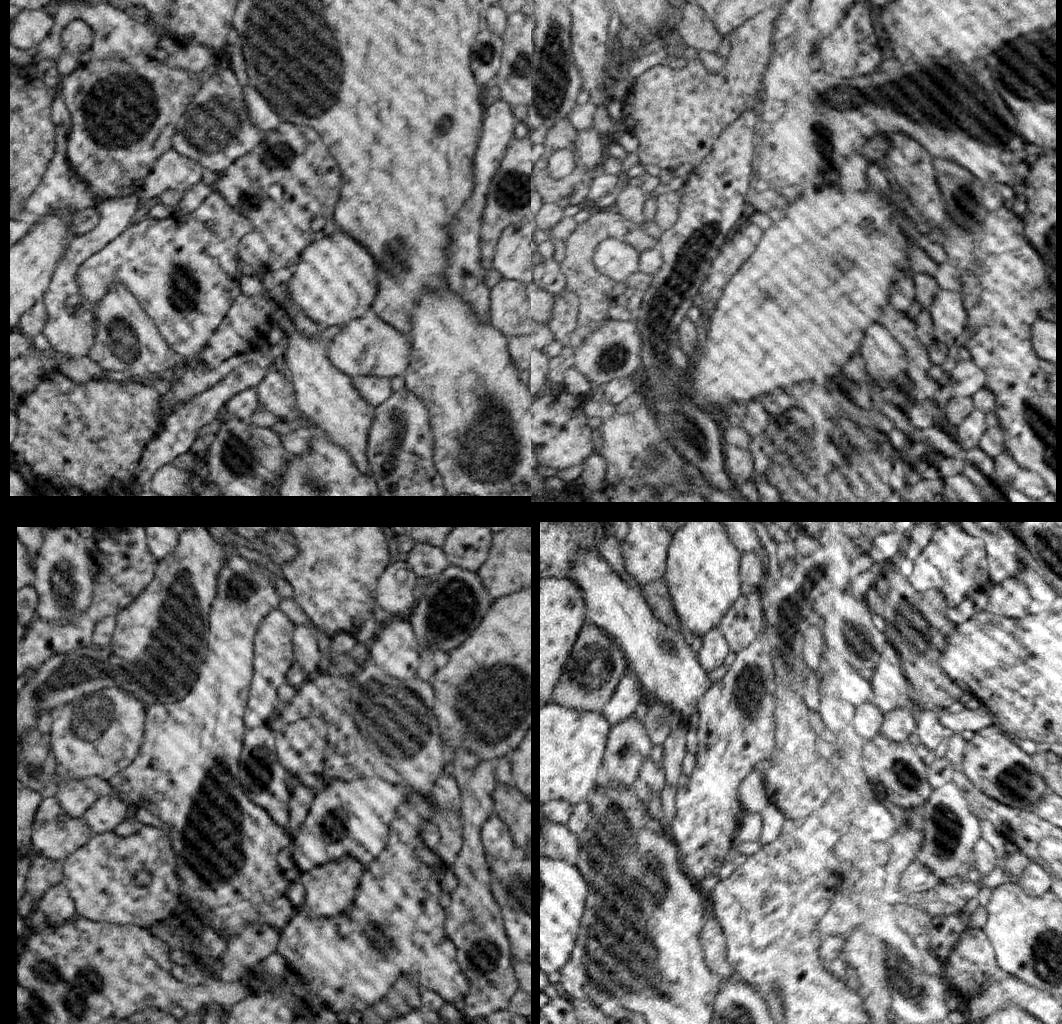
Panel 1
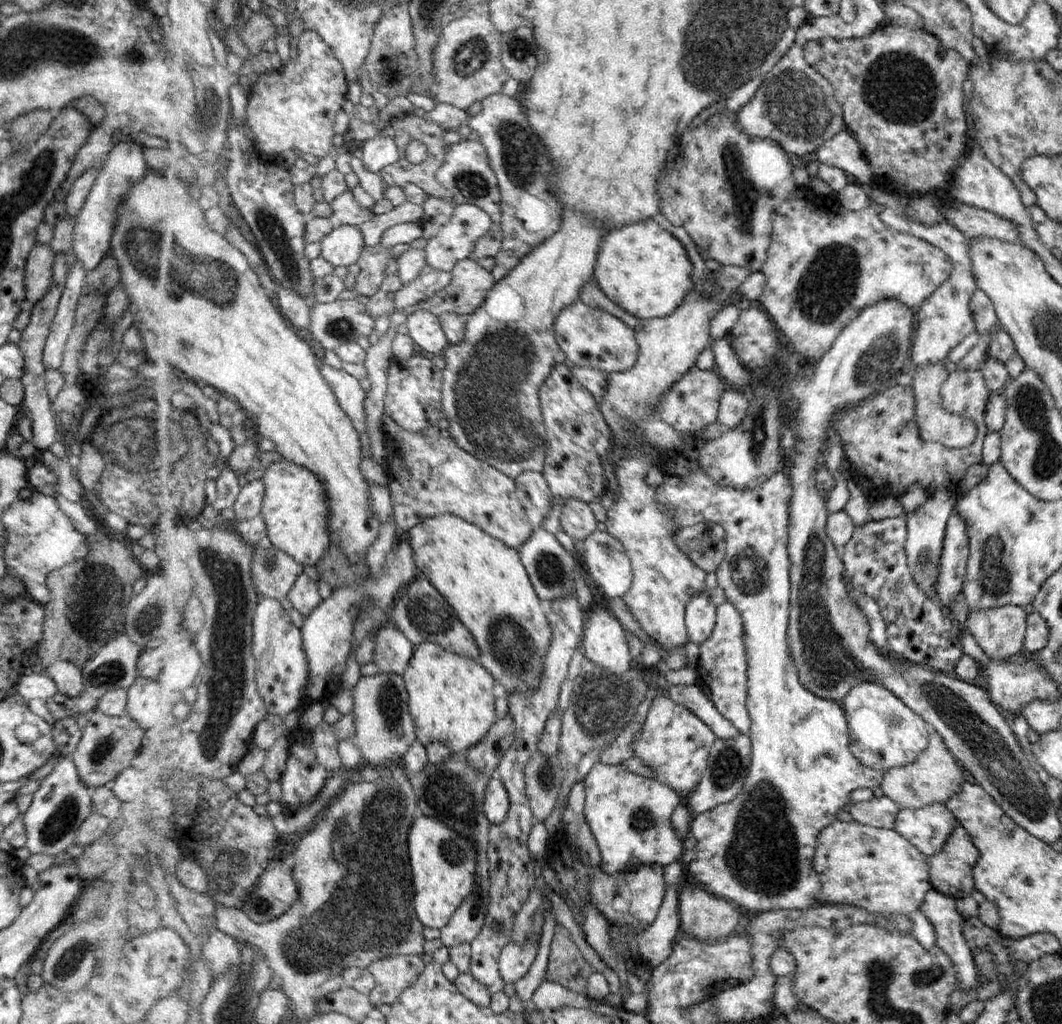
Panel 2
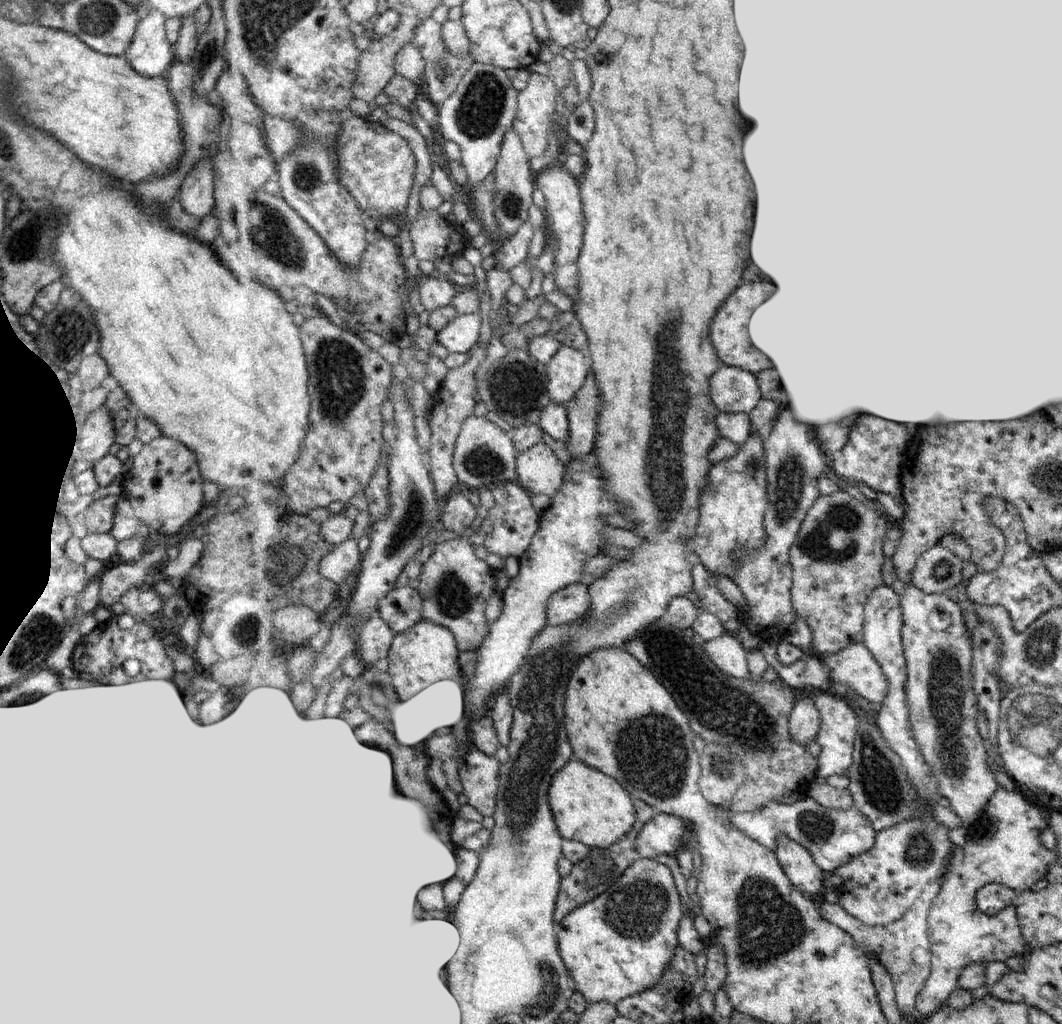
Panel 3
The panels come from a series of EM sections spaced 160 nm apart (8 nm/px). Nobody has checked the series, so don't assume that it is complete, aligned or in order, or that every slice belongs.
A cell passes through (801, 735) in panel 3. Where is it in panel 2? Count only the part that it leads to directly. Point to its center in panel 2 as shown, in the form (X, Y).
(700, 616)

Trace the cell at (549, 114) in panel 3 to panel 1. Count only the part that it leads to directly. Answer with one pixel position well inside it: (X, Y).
(526, 55)

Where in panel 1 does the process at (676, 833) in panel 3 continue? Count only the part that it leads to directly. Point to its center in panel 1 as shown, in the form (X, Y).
(496, 837)

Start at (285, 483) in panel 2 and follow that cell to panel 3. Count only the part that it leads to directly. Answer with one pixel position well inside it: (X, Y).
(424, 672)

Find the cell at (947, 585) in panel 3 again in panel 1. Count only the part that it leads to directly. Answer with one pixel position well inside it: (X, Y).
(162, 539)

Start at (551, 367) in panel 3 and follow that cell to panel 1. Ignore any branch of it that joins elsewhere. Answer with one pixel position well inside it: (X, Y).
(509, 311)

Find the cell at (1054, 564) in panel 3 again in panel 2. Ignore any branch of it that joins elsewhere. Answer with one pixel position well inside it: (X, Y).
(1015, 547)

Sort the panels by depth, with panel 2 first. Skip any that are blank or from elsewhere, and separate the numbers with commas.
2, 1, 3

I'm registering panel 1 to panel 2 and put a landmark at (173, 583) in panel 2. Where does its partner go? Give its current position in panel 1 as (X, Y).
(834, 615)

